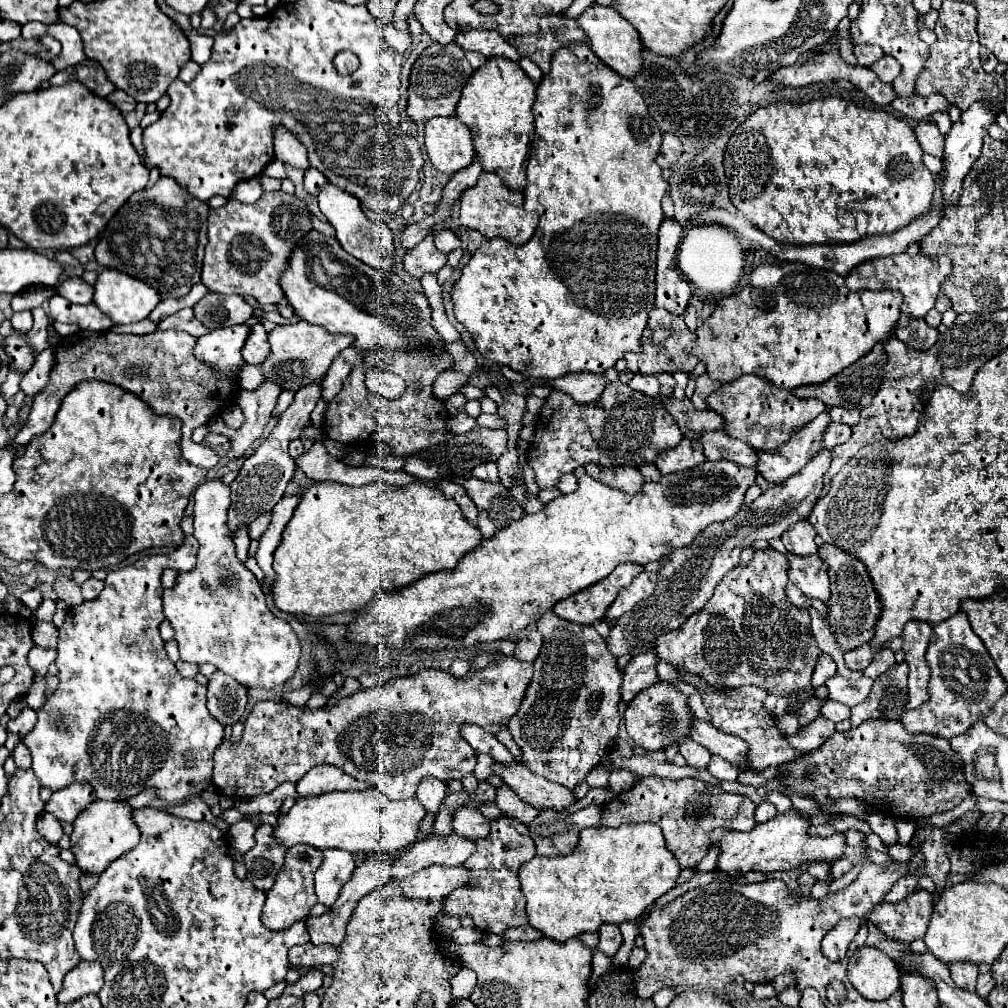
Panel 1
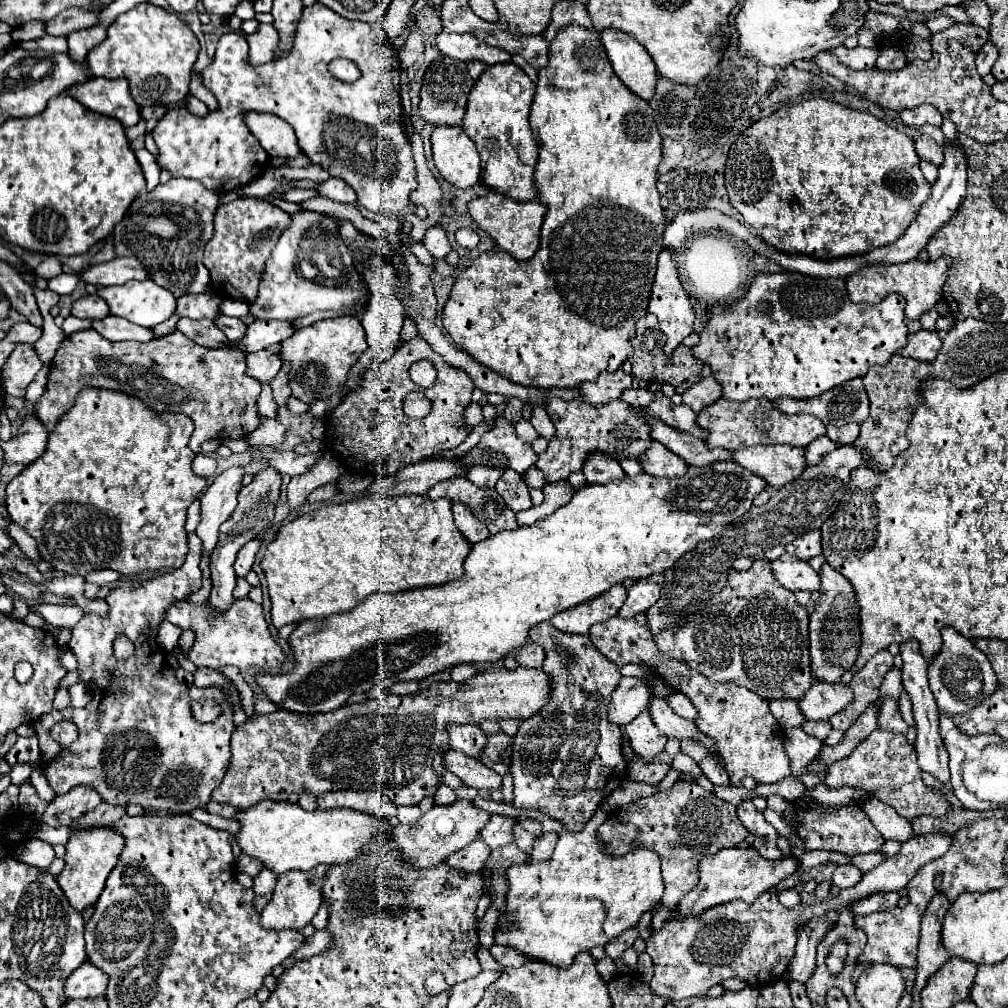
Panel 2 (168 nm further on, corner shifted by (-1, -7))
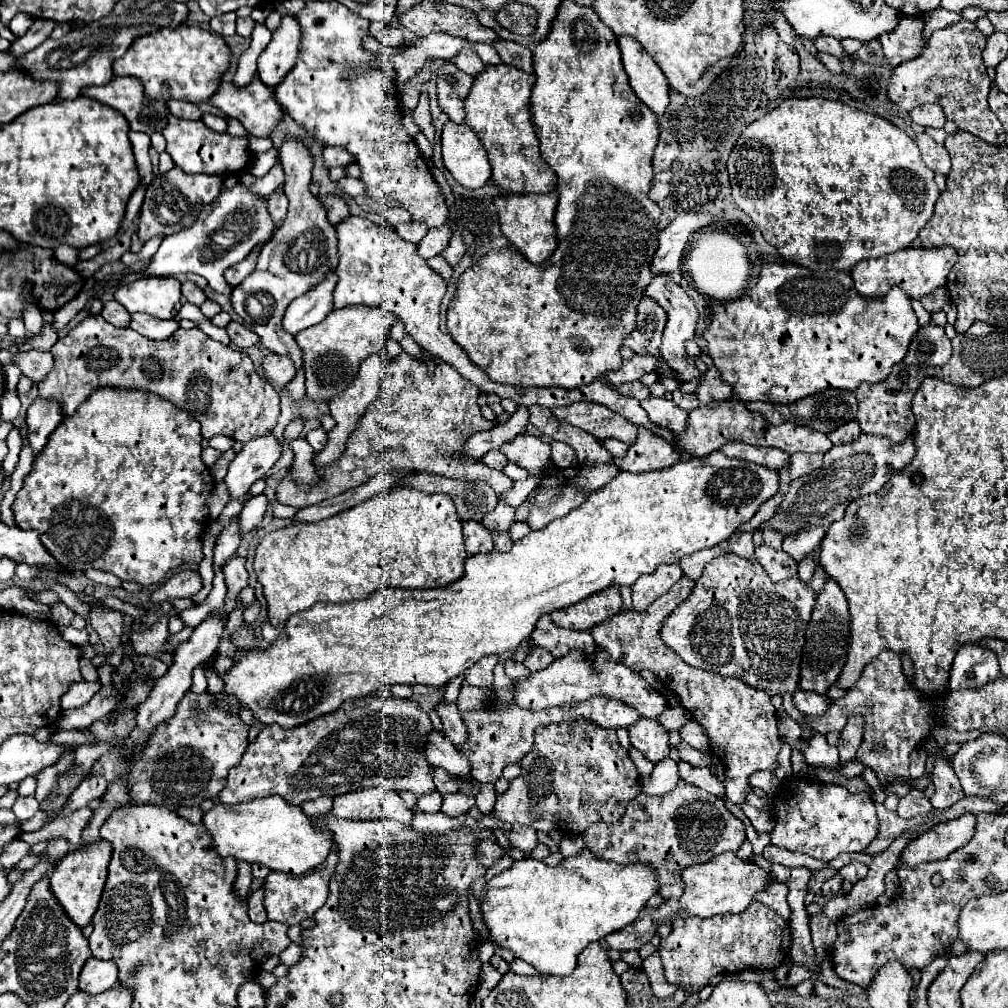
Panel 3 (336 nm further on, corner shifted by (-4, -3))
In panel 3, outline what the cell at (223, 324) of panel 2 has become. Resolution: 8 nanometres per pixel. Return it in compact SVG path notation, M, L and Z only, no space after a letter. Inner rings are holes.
M231 321L227 327L225 327L227 335L231 337L231 343L237 345L239 349L247 349L251 345L259 345L259 335L251 329L247 329L245 325L237 323L237 321Z

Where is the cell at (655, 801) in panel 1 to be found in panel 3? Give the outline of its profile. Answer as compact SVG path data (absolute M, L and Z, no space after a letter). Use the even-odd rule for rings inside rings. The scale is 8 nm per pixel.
M679 781L677 787L665 795L645 795L639 793L635 799L629 801L625 815L615 821L615 823L593 823L585 833L583 833L583 841L585 845L601 859L607 861L615 861L615 863L649 863L653 869L657 869L659 873L659 895L663 899L677 899L683 895L685 891L685 883L681 879L681 873L685 867L695 865L695 863L705 863L709 859L713 859L715 855L721 855L725 851L737 851L741 847L741 843L745 841L745 825L743 821L739 821L725 805L725 799L715 797L711 793L707 793L701 787L695 787L687 781Z

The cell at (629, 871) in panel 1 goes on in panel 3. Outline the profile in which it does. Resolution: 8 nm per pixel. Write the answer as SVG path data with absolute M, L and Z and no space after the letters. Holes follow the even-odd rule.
M587 847L579 855L565 857L559 865L547 865L537 859L515 861L509 869L495 875L487 883L487 895L481 911L491 931L491 939L509 949L515 957L531 963L539 973L547 975L571 975L577 965L577 955L593 941L601 941L605 935L619 931L633 923L647 901L659 893L659 877L649 863L619 865L595 857Z

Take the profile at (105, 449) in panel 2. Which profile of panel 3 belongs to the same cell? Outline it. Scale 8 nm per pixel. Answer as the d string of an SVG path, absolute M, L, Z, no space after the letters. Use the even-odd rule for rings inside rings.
M115 387L95 389L85 399L85 403L81 403L77 407L73 417L61 421L61 425L51 433L45 449L35 455L33 469L27 475L27 479L25 479L23 487L19 489L15 503L13 503L17 527L39 531L39 539L41 539L43 547L57 559L59 565L63 565L69 571L73 571L73 569L77 569L77 571L101 569L101 571L109 571L109 573L117 575L123 581L135 581L143 587L161 583L165 579L167 571L177 569L183 563L189 563L189 565L201 563L203 551L201 551L199 535L207 527L205 501L207 501L211 489L215 487L215 481L209 473L209 467L201 461L201 433L199 433L199 429L201 427L199 427L197 419L193 419L189 413L185 413L183 409L175 407L173 403L169 403L157 395L149 395L139 389L115 389Z

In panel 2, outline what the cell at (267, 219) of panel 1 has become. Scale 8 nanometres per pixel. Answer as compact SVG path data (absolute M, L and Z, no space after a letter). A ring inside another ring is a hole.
M240 197L228 205L220 205L214 217L214 237L204 249L204 265L210 271L212 289L224 297L250 303L258 293L264 263L288 223L288 213L262 199Z

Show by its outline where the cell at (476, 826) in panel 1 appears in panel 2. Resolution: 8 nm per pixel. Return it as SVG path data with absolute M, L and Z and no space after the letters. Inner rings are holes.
M494 815L490 819L490 823L482 829L482 835L480 837L492 849L510 845L510 843L514 843L514 825L516 825L516 819L514 817Z

